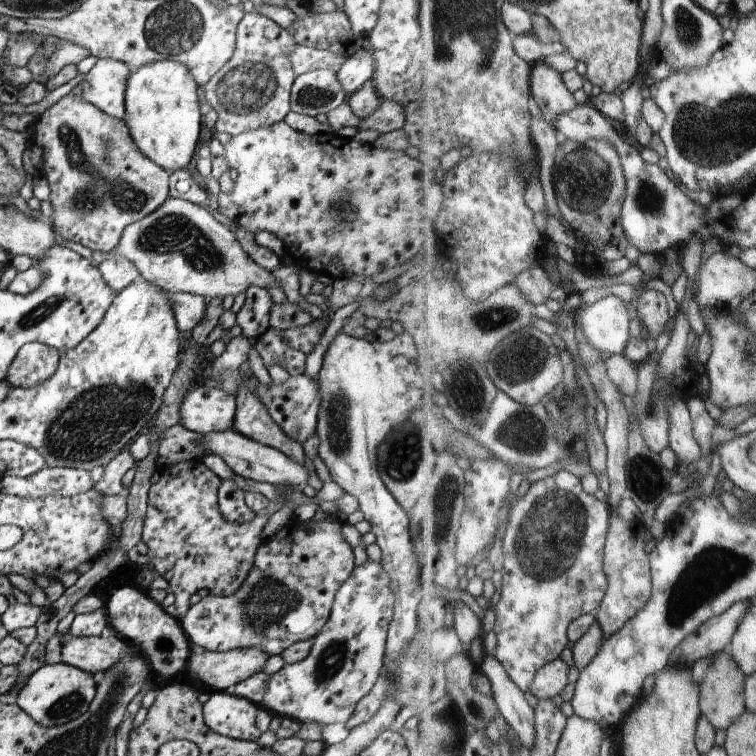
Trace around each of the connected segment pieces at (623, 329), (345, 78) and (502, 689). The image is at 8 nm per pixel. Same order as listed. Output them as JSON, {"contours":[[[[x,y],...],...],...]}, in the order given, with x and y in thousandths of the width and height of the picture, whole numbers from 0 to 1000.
{"contours":[[[[817,389],[807,390],[788,398],[771,417],[780,450],[806,468],[827,468],[837,448],[831,401]]],[[[487,69],[478,77],[460,75],[460,79],[452,86],[452,90],[446,95],[447,108],[456,119],[459,127],[468,124],[480,115],[481,108],[487,103],[492,103],[492,70]]],[[[640,865],[640,874],[636,880],[636,886],[648,893],[652,899],[653,918],[661,933],[663,942],[668,947],[672,960],[677,960],[685,968],[690,984],[702,992],[708,985],[710,978],[710,960],[709,960],[709,935],[701,929],[701,918],[676,896],[675,889],[668,882],[668,878],[656,866]]]]}

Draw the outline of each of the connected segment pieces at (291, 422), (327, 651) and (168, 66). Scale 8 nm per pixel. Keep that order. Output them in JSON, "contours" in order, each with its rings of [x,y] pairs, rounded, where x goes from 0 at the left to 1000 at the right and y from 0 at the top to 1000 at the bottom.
{"contours":[[[[403,495],[385,497],[373,509],[361,505],[360,512],[354,516],[343,503],[333,505],[340,511],[340,522],[353,540],[356,550],[373,567],[377,579],[381,578],[401,587],[410,577],[419,574],[419,548],[425,524],[422,522],[418,499],[410,500]]],[[[488,741],[484,746],[468,750],[466,759],[454,770],[454,774],[446,780],[442,796],[438,804],[434,823],[429,825],[427,832],[414,844],[411,861],[406,865],[406,869],[397,876],[384,877],[376,880],[368,889],[358,894],[354,903],[354,910],[351,913],[349,923],[347,923],[341,935],[357,942],[361,947],[373,947],[373,950],[384,948],[394,955],[399,952],[413,952],[415,955],[423,955],[423,958],[439,958],[442,955],[450,955],[455,958],[468,942],[472,929],[476,929],[478,923],[481,923],[483,918],[495,907],[495,903],[500,899],[501,892],[508,886],[512,878],[507,874],[511,869],[511,849],[512,836],[515,825],[520,819],[520,810],[522,803],[522,780],[519,780],[516,772],[516,765],[511,755],[507,754],[507,749],[503,745]]],[[[209,81],[173,94],[165,116],[164,156],[181,197],[222,228],[246,224],[259,209],[267,151],[262,111],[246,87]]]]}

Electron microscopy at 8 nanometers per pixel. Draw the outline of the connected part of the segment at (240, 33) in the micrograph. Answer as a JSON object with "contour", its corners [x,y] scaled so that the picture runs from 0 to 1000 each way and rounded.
{"contour":[[[325,17],[313,32],[307,77],[271,111],[274,136],[287,148],[284,175],[316,179],[376,159],[385,147],[385,114],[392,98],[378,69],[389,63],[386,48],[345,17]]]}

